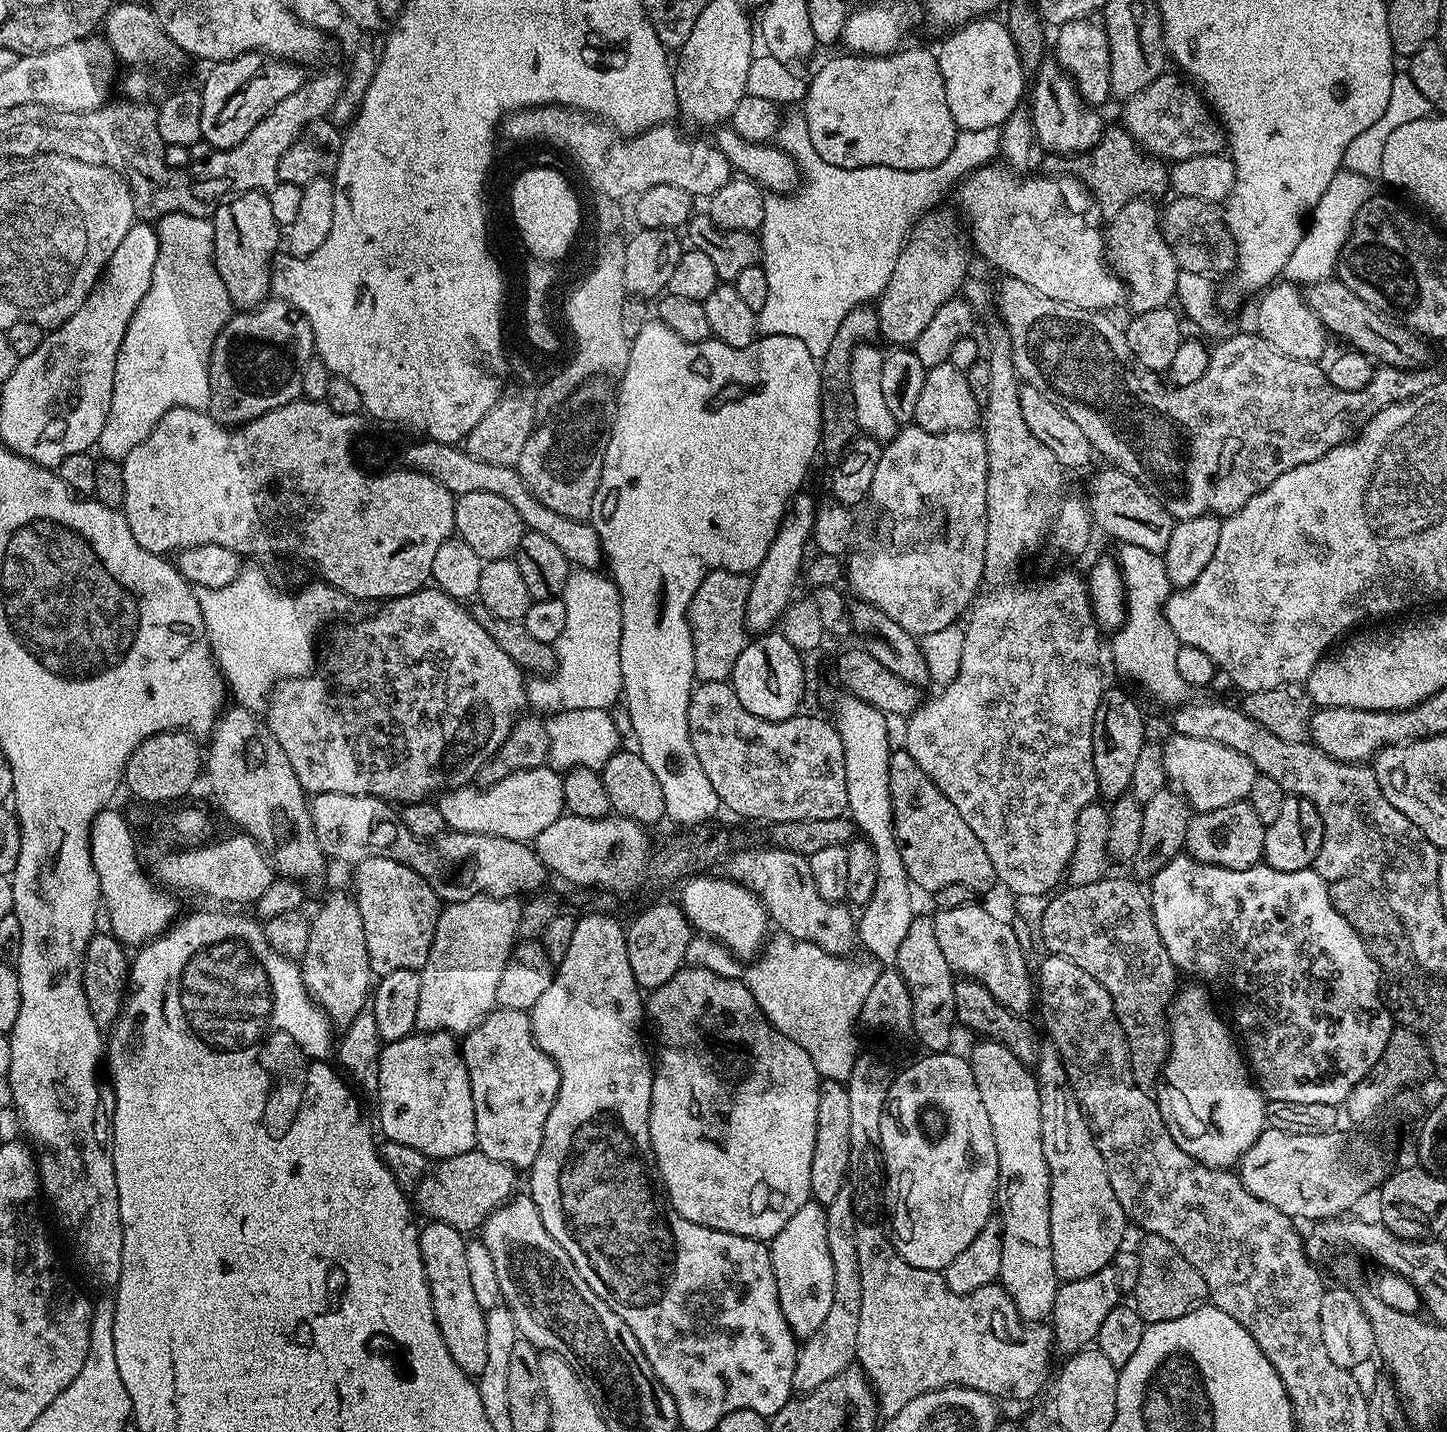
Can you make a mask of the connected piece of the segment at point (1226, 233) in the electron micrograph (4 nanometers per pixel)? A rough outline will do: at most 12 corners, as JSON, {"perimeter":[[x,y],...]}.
{"perimeter":[[1176,196],[1160,233],[1182,271],[1236,266],[1220,204]]}

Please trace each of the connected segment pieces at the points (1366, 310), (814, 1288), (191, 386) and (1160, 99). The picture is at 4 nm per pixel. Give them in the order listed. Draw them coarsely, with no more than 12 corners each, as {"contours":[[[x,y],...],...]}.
{"contours":[[[1333,278],[1307,285],[1333,337],[1390,368],[1429,363],[1429,345]],[[809,1198],[768,1249],[797,1338],[834,1303],[825,1205]],[[211,219],[155,229],[152,285],[114,366],[99,455],[175,408],[207,409],[234,312]],[[1159,76],[1123,101],[1122,127],[1165,162],[1221,155],[1203,95]]]}

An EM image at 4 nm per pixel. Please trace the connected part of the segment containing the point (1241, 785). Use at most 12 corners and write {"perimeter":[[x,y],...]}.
{"perimeter":[[1169,735],[1169,781],[1192,810],[1247,800],[1254,762],[1230,746]]}

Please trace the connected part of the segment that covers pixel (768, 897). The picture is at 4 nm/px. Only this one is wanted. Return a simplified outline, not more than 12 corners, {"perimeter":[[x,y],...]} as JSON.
{"perimeter":[[773,846],[726,859],[783,935],[847,957],[858,924],[822,898],[807,857]]}

